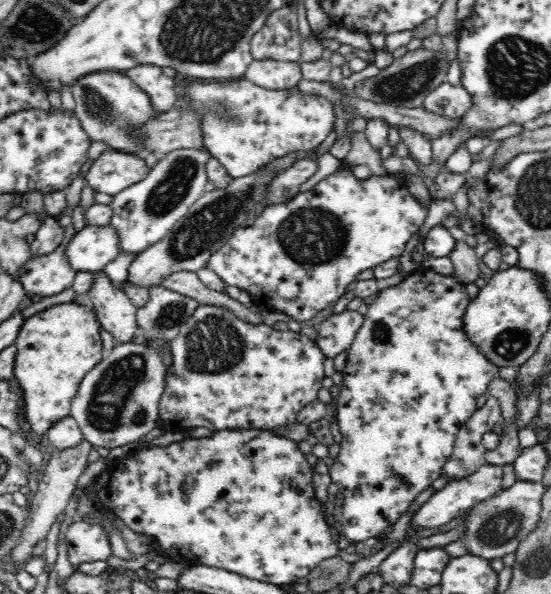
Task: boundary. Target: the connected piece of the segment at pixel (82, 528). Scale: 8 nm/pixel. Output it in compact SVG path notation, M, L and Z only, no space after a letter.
M83 521L73 522L66 531L70 563L80 565L92 561L108 560L112 556L108 533L104 528L88 525Z

